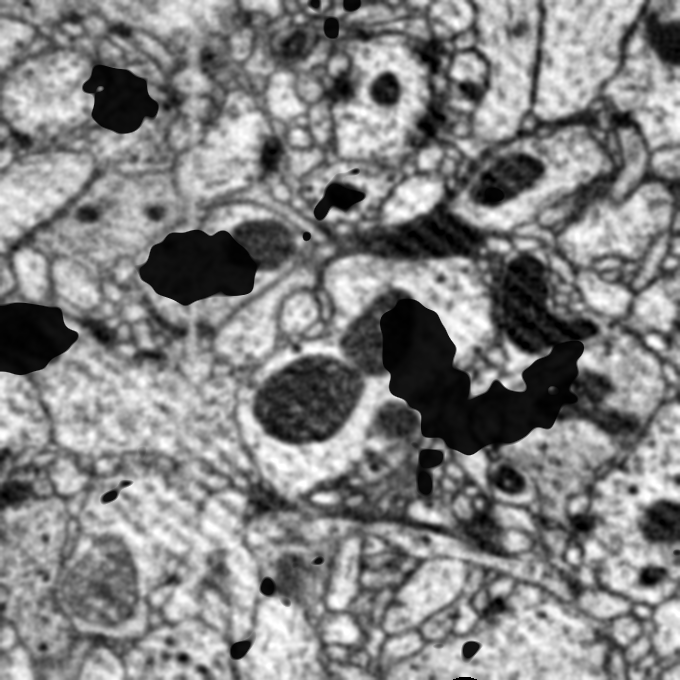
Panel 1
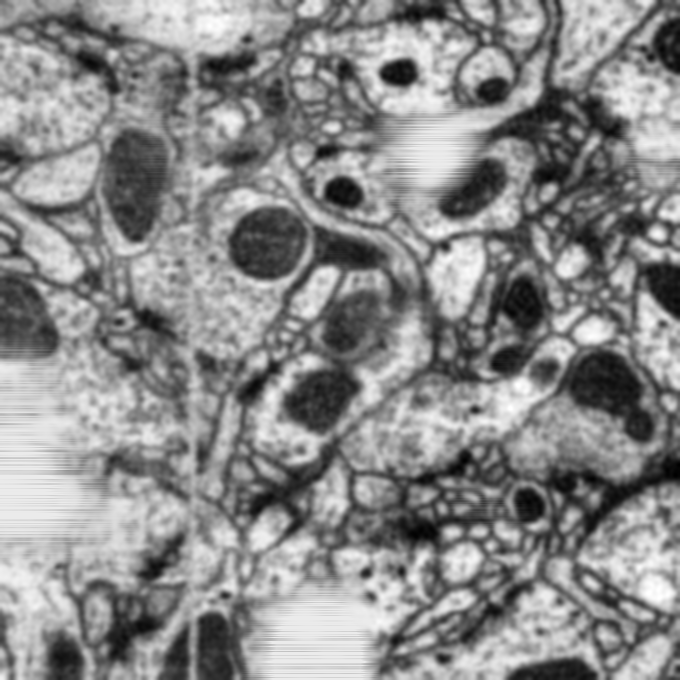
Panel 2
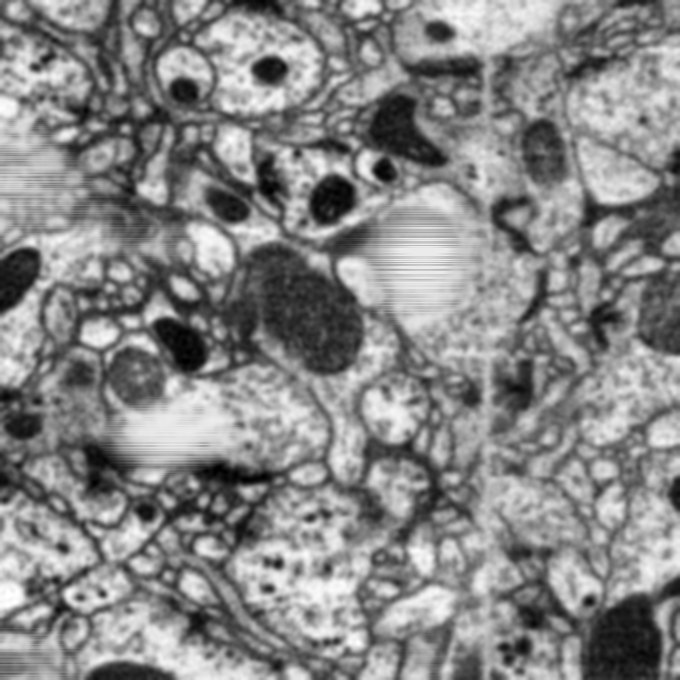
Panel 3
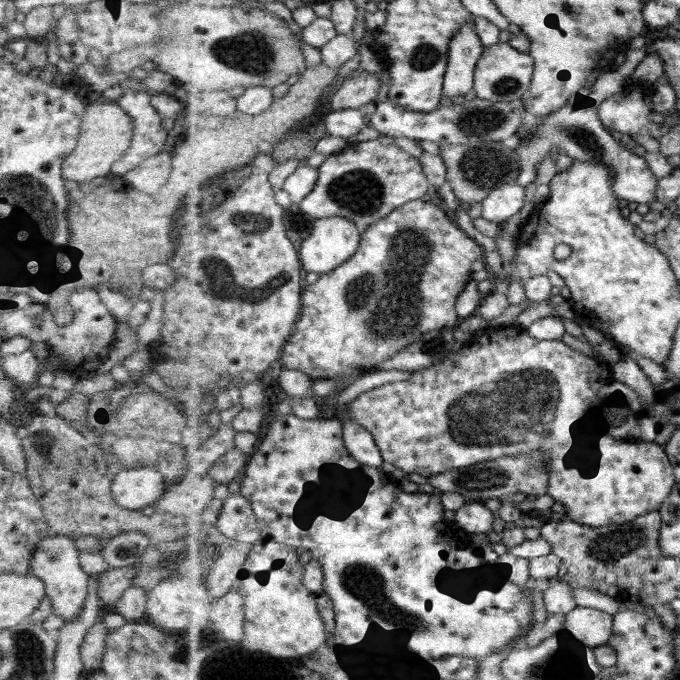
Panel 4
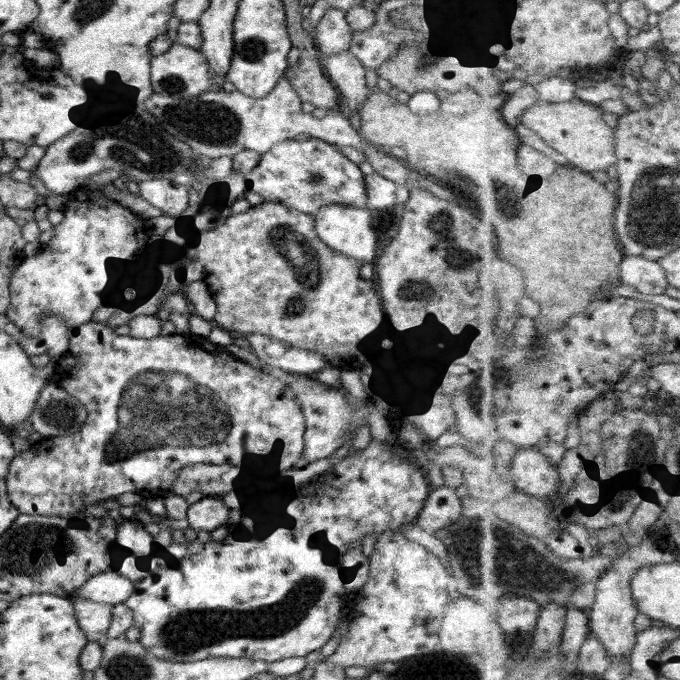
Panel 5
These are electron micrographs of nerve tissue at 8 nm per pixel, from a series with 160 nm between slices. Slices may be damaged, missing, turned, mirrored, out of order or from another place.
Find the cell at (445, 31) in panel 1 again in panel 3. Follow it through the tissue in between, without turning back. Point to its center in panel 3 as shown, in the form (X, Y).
(187, 4)

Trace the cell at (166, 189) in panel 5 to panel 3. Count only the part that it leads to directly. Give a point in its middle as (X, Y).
(214, 253)

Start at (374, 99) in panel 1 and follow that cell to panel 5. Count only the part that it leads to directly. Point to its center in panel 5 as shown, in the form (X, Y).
(262, 44)

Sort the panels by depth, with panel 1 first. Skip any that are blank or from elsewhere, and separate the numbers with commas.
1, 2, 3, 4, 5

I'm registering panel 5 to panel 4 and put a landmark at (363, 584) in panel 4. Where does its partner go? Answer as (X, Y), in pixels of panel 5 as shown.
(316, 584)

